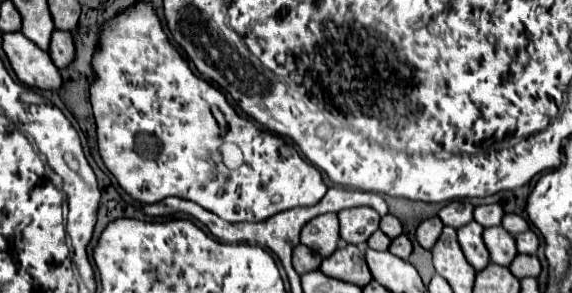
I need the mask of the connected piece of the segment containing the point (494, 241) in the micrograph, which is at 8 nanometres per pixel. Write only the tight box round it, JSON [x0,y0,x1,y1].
[483,227,517,267]

